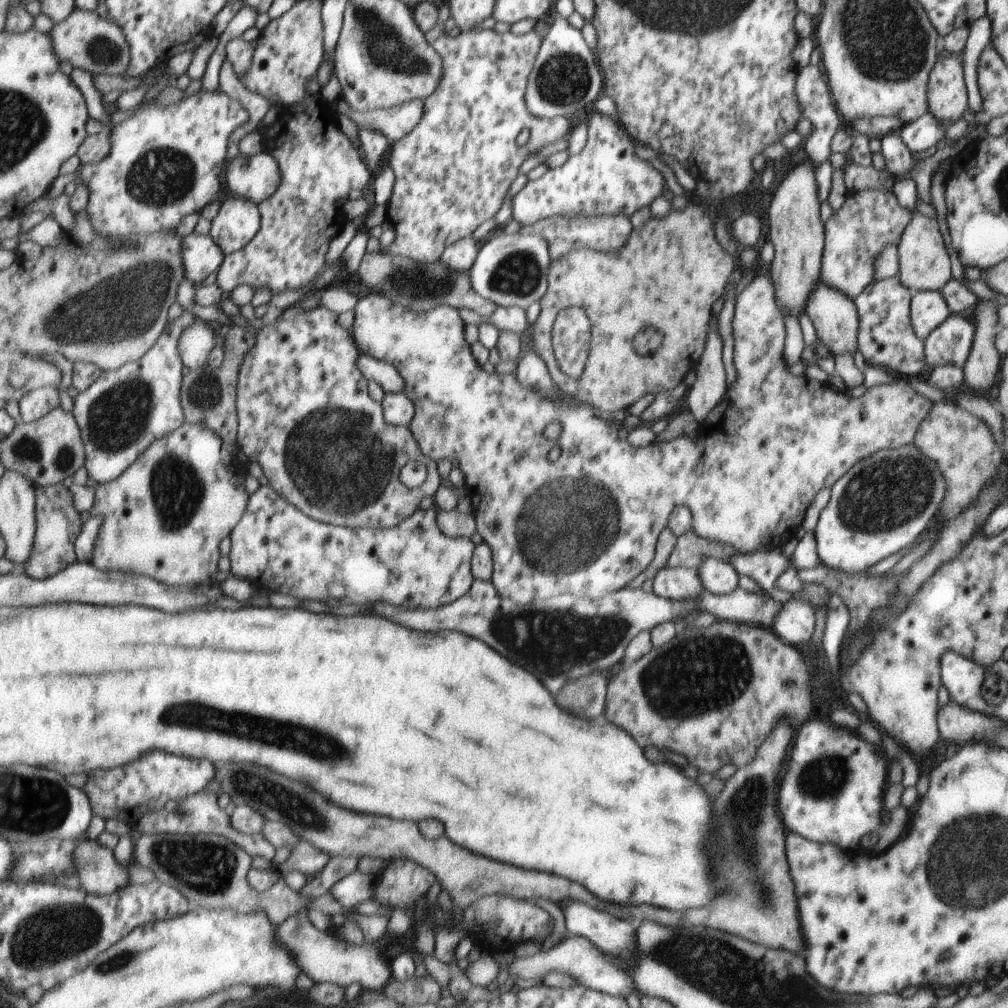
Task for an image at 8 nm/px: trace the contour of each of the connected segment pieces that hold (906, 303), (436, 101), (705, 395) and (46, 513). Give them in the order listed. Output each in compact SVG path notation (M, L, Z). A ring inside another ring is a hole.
M899 277L872 282L855 298L860 317L859 347L866 365L884 366L900 378L916 379L926 364L926 344L910 326L910 290Z
M474 28L469 32L460 32L456 37L452 37L448 32L442 34L438 40L432 42L432 48L436 48L436 52L440 52L440 56L444 56L444 78L439 84L439 88L425 100L424 114L420 122L416 125L416 128L401 138L398 142L395 142L390 150L390 156L388 156L388 164L392 169L395 176L393 191L390 197L390 202L387 206L388 225L391 225L395 230L396 238L394 242L390 244L390 247L386 250L388 253L404 256L404 258L410 258L420 262L420 264L434 264L438 262L442 256L442 252L460 242L462 238L466 238L469 234L472 234L482 222L490 218L494 218L494 214L500 210L502 202L504 202L504 196L512 184L512 180L518 176L518 170L520 166L524 164L524 160L542 150L544 146L548 146L551 142L558 142L562 138L568 136L568 132L572 130L570 126L570 119L567 117L559 117L556 119L545 120L542 118L536 118L531 114L531 110L526 108L526 89L529 87L529 77L531 76L532 66L534 66L534 58L538 54L538 49L542 44L542 36L535 32L534 29L525 34L512 34L510 31L504 34L498 34L494 29L478 29ZM522 130L528 130L528 138L524 144L518 144L518 138L522 134Z
M718 317L712 324L712 340L708 340L708 352L704 352L704 364L696 368L696 379L689 383L686 404L698 426L706 416L722 402L726 394L726 370L722 362L722 336L718 332Z
M63 484L54 486L37 486L37 534L34 552L28 558L22 570L36 580L44 580L56 576L62 570L80 562L77 543L82 534L87 517L74 506L74 494Z

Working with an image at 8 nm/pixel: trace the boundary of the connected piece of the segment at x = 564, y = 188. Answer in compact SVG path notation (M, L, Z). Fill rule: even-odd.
M597 112L588 120L586 146L580 154L570 155L568 160L556 169L548 169L540 180L528 181L512 199L512 220L524 229L553 216L566 216L580 220L580 216L632 216L636 211L650 206L664 190L662 174L650 166L650 161L640 160L634 152L634 140L622 130L622 126L610 115Z

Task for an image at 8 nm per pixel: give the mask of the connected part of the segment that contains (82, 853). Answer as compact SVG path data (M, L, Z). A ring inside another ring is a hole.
M96 839L82 841L74 860L82 886L92 894L110 895L132 882L130 870L118 864L114 850Z

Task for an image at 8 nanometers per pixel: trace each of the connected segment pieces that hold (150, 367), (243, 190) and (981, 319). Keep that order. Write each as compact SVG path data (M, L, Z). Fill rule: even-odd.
M184 311L180 317L168 322L166 330L158 338L158 344L145 353L139 361L131 361L115 371L105 371L98 382L92 384L86 392L79 392L74 398L73 413L76 415L76 420L79 420L84 442L87 444L87 464L84 474L100 485L118 480L154 443L186 424L188 411L183 403L186 364L183 353L180 352L180 340L186 328L190 328L198 319L193 312Z
M267 150L254 156L240 153L227 170L227 184L236 196L247 197L260 205L282 186L280 162Z
M986 300L978 303L971 312L976 315L976 324L979 325L979 330L976 331L975 346L971 351L970 358L967 359L963 367L964 387L970 391L986 390L994 384L996 380L996 372L1000 366L1000 356L996 347L999 331L1002 330L999 325L999 307L994 300Z

